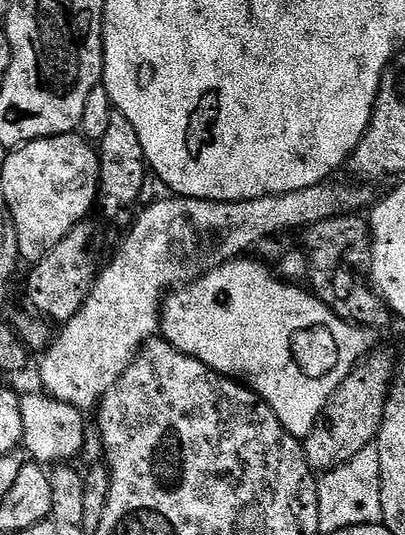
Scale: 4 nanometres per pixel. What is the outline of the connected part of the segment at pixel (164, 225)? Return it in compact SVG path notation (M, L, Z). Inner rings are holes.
M328 181L319 187L298 189L285 195L247 199L241 203L212 203L208 199L167 197L168 199L160 199L157 203L150 204L141 215L139 212L135 216L134 222L127 228L128 236L125 237L124 244L99 272L96 284L82 309L71 321L59 328L60 336L57 334L43 352L44 360L40 363L43 390L53 399L79 409L99 408L104 394L120 380L122 373L126 373L126 369L140 354L144 344L160 331L162 304L173 289L195 283L207 271L241 258L245 253L251 252L248 250L255 243L260 243L271 235L280 235L283 231L294 230L295 227L307 229L318 221L333 219L335 215L358 213L367 210L375 202L376 196L374 197L370 189L344 187L336 195L334 184L335 182Z

